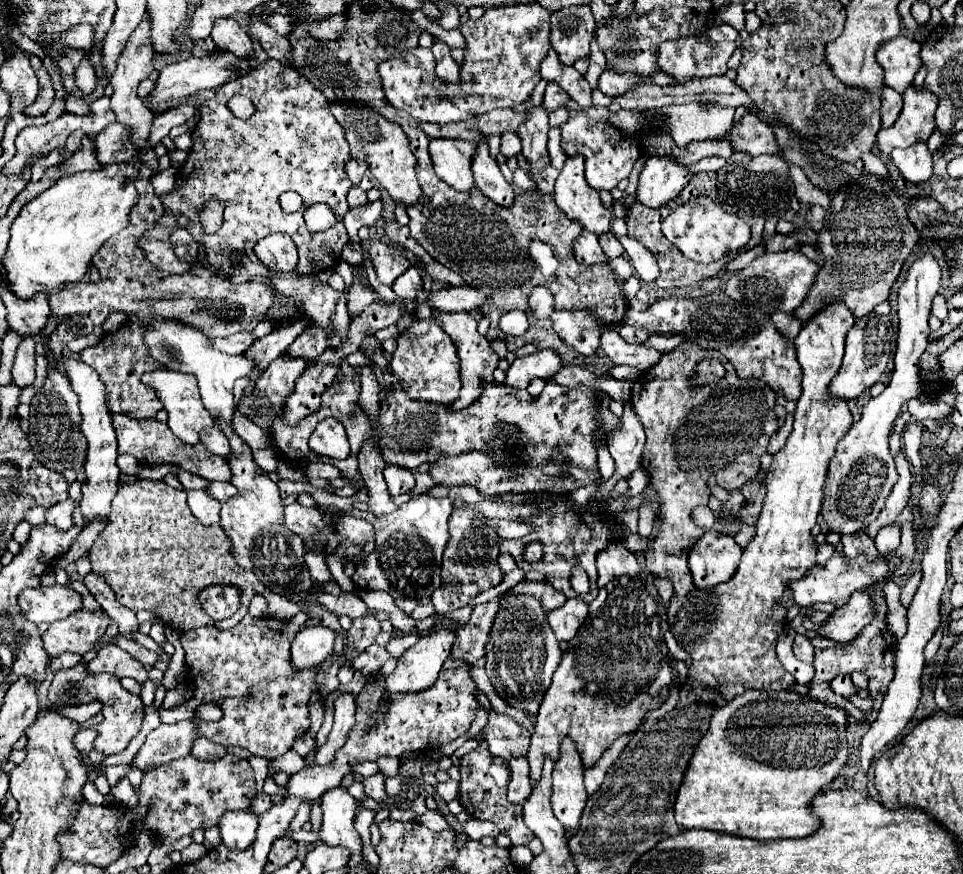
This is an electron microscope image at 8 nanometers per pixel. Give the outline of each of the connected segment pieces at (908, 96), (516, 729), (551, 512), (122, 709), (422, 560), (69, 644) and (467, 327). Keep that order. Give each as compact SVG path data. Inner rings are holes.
M912 87L902 93L904 97L904 109L898 117L898 121L890 129L878 131L878 151L880 157L890 159L892 149L908 149L914 143L928 141L928 137L934 133L934 111L938 105L938 99L930 95L928 91L914 91Z
M492 713L488 725L484 727L484 733L494 757L510 761L514 757L526 757L530 749L530 733L506 715Z
M540 491L540 497L534 503L534 513L526 519L520 519L522 523L532 527L532 533L514 539L514 541L500 541L500 553L510 553L516 559L516 565L522 571L538 569L546 575L546 583L550 583L554 589L562 591L568 599L578 597L578 593L570 585L570 575L574 567L582 567L588 573L590 579L590 591L582 595L586 603L592 603L598 595L596 587L596 555L598 551L606 549L610 543L616 541L618 535L612 535L612 525L618 529L622 521L618 517L612 519L612 513L606 513L606 509L600 503L594 503L592 507L578 505L570 493L556 493L556 491ZM530 541L542 541L544 543L544 559L536 565L528 565L522 559L522 547Z
M78 663L70 669L60 669L56 675L54 675L54 681L50 685L50 691L48 691L48 699L64 699L68 701L68 697L64 695L68 683L76 683L78 689L76 691L68 691L68 695L72 695L72 703L88 703L92 699L100 699L104 703L102 707L102 713L104 713L104 721L96 727L96 731L100 733L96 743L94 743L94 749L100 751L100 753L106 753L106 755L112 755L112 753L120 753L128 747L130 739L138 735L140 731L140 725L142 725L142 719L144 719L144 703L138 695L126 691L122 685L120 685L120 679L112 673L88 673L88 665L86 663Z
M414 497L408 503L400 505L394 513L374 517L368 511L348 509L346 515L358 515L368 519L376 529L376 549L366 555L364 563L356 567L352 581L360 591L386 591L396 601L414 599L424 603L430 599L430 593L438 589L442 553L448 543L448 519L452 513L450 499L434 497Z
M76 611L70 617L54 621L48 627L48 631L42 635L44 649L50 657L58 657L64 651L82 655L96 645L96 641L104 635L108 623L110 619L102 611Z
M434 311L434 321L450 335L452 343L456 345L458 357L460 357L462 389L460 389L460 397L448 407L450 411L460 411L460 409L466 409L468 405L472 405L472 403L478 399L478 395L484 391L484 389L482 389L482 383L484 383L484 381L488 381L488 383L494 381L492 371L494 371L496 365L498 365L498 355L494 355L494 351L490 351L488 339L478 333L476 321L474 321L468 313L464 313L464 311L458 311L458 313L440 313L440 311Z

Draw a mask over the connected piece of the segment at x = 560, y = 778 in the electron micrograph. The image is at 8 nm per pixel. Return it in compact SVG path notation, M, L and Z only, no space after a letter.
M570 739L562 745L562 755L554 765L554 793L552 793L552 809L556 819L564 825L564 829L578 831L582 811L586 807L586 789L584 789L584 767L578 751L574 751L574 743Z

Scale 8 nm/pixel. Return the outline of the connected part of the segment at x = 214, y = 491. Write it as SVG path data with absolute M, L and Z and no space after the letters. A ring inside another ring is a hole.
M212 481L210 483L210 487L208 487L208 493L212 495L212 497L216 497L218 501L226 501L226 499L230 499L234 493L236 493L236 487L232 485L232 483L224 483L224 481Z

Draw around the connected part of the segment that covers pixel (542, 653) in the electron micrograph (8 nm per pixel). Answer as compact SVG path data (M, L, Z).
M520 595L502 605L498 619L494 621L494 631L490 633L490 643L486 645L486 673L502 699L516 709L536 713L546 689L550 687L552 673L560 663L560 655L558 639L550 631L546 615L534 599Z

